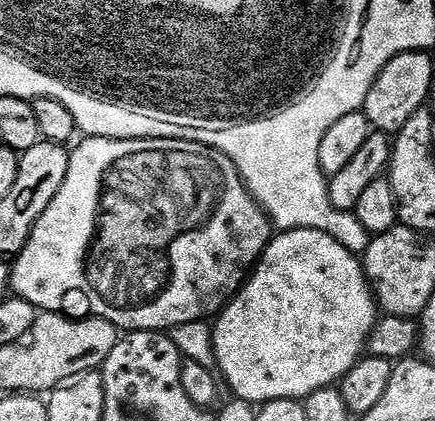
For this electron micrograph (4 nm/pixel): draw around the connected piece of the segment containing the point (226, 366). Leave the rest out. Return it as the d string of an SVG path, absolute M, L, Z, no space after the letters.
M287 230L271 237L270 245L258 259L242 289L226 303L224 309L217 315L212 326L217 369L220 373L222 372L221 377L230 387L235 399L242 399L251 404L265 404L277 398L304 400L312 392L325 390L341 383L342 377L357 364L359 358L363 357L370 341L370 334L374 331L374 323L379 317L380 307L375 299L374 291L370 288L370 282L366 279L366 272L359 255L348 252L344 244L340 244L332 236L319 230Z

